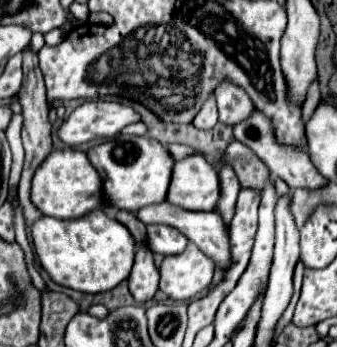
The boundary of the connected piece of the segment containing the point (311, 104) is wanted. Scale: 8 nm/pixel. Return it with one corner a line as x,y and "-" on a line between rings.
313,80
311,86
307,88
307,96
305,96
305,102
303,102
303,120
309,120
311,118
311,112
317,108
319,100
321,100
319,80

